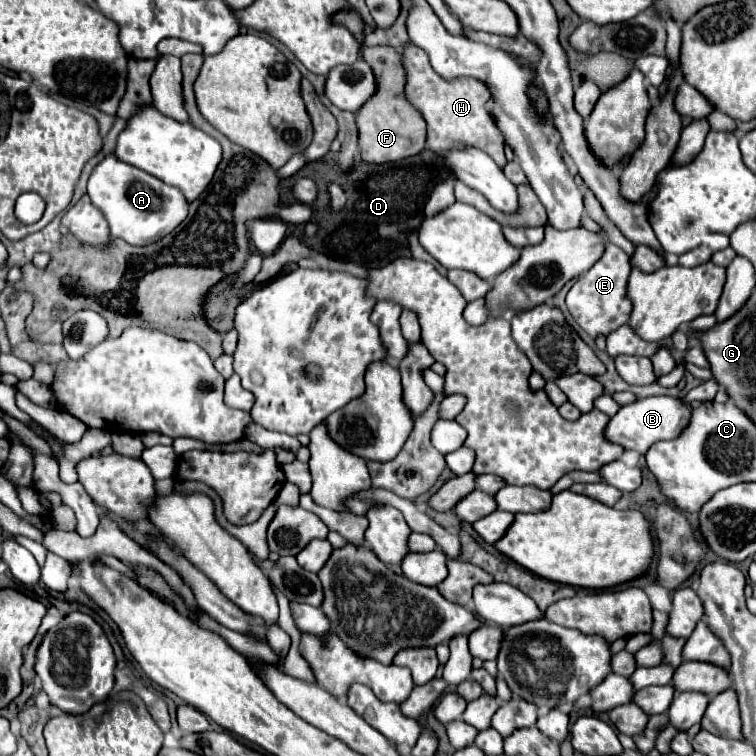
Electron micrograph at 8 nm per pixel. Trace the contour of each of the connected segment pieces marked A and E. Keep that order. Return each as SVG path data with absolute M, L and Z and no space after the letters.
M114 153L106 155L88 179L90 201L104 213L112 237L120 237L130 245L150 245L170 233L188 213L188 201L178 189L170 189L142 169L122 163Z
M604 239L604 255L586 271L578 281L572 285L572 289L566 295L566 307L574 321L592 337L598 335L608 337L612 331L622 327L630 317L630 301L626 301L626 281L632 267L628 263L628 255Z

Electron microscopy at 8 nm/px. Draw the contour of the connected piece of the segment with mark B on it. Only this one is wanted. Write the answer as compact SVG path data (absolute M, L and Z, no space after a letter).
M666 395L636 399L634 403L620 407L620 411L608 421L608 425L604 429L604 437L610 443L620 445L626 451L638 451L644 455L656 441L674 439L688 425L690 411L692 411L690 405L682 405L680 399L666 397Z

